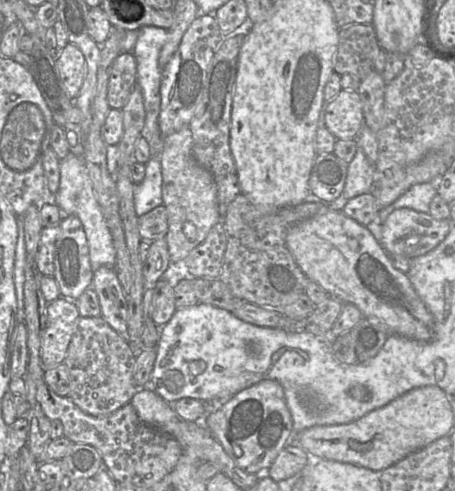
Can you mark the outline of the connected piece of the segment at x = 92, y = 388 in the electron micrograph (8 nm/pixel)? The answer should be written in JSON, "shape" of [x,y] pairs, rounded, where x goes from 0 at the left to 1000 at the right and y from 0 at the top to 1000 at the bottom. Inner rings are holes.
{"shape":[[[218,646],[174,648],[141,741],[154,762],[147,804],[182,839],[209,849],[240,845],[286,821],[308,790],[292,778],[299,725],[281,697]]]}

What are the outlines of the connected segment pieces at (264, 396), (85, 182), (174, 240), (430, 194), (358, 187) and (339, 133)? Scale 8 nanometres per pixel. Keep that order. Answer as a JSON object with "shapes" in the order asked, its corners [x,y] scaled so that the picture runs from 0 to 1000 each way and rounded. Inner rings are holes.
{"shapes":[[[[578,774],[519,800],[473,837],[455,841],[446,864],[512,935],[516,947],[558,967],[598,947],[648,882],[622,788],[604,774]]],[[[154,310],[132,328],[132,375],[127,389],[119,395],[119,413],[127,418],[141,438],[165,438],[176,446],[193,491],[204,556],[222,542],[251,544],[255,509],[222,422],[211,405],[202,367],[182,320],[169,320]]],[[[415,259],[400,261],[360,281],[358,310],[352,320],[356,348],[356,407],[367,428],[369,470],[363,489],[369,499],[374,532],[389,536],[402,532],[418,511],[440,499],[464,466],[484,450],[488,442],[479,430],[477,381],[466,354],[440,338],[424,320],[424,279]],[[407,454],[420,454],[431,466],[431,483],[418,489],[404,475]]],[[[958,371],[912,375],[864,413],[835,426],[831,432],[831,448],[840,458],[851,440],[868,426],[877,424],[903,424],[919,432],[941,434],[945,428],[945,413],[958,395]]],[[[787,299],[765,334],[760,371],[749,399],[767,407],[813,391],[822,379],[824,338],[807,324],[796,301]]],[[[752,181],[719,210],[714,259],[741,285],[780,283],[798,255],[796,206],[785,185]]]]}

